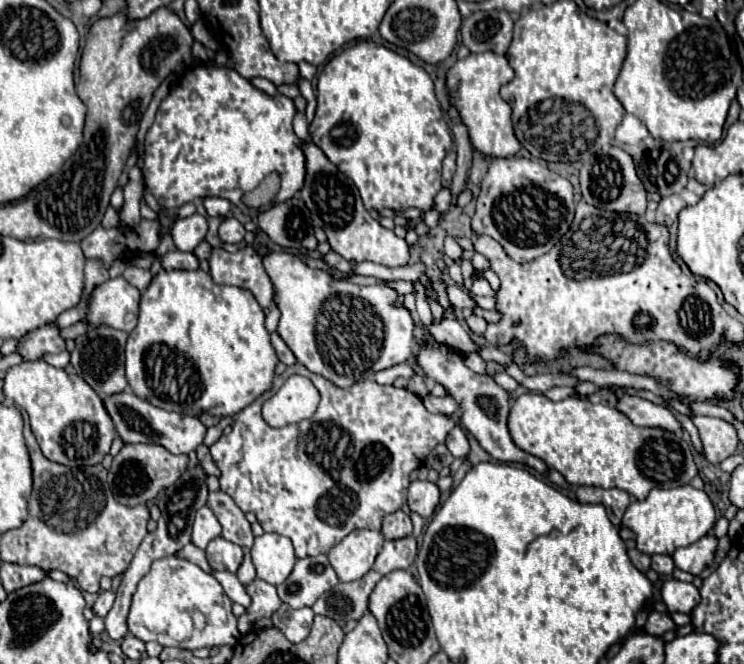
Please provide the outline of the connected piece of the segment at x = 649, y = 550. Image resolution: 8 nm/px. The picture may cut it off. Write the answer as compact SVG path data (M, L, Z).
M689 484L671 490L653 488L645 500L631 502L621 524L635 532L635 542L641 552L649 556L673 554L677 548L689 546L709 534L715 524L715 508L703 490L697 490Z

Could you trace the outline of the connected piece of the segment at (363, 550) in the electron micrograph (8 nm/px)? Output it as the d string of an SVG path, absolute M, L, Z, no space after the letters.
M353 530L329 550L329 562L341 582L359 580L371 570L381 546L379 530Z

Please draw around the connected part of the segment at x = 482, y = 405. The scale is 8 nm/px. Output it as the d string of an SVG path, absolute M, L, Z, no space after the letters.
M429 336L431 346L421 348L419 352L419 364L425 370L427 378L439 382L445 386L445 390L459 402L461 408L461 424L477 438L477 442L499 462L517 462L527 464L529 468L535 468L541 474L547 474L547 464L515 446L515 442L509 436L507 430L507 416L509 416L509 394L493 382L491 376L475 374L463 364L463 356L455 352L451 346L435 342L433 336Z

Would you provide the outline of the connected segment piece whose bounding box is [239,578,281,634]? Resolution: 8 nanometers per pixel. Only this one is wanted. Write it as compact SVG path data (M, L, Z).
M255 578L251 584L247 584L245 590L251 596L251 606L239 618L239 632L241 634L249 632L253 622L257 622L259 618L269 618L281 606L281 600L277 596L275 586L273 584L267 584L265 580Z

